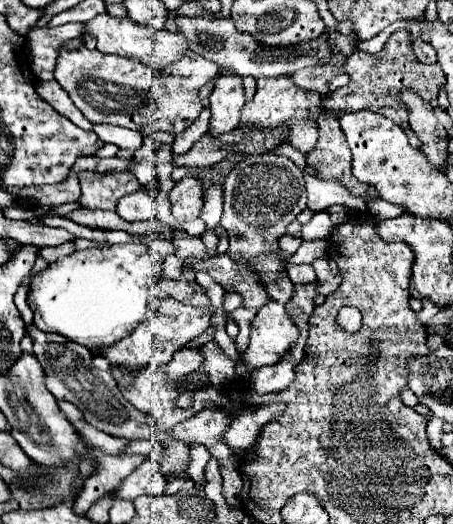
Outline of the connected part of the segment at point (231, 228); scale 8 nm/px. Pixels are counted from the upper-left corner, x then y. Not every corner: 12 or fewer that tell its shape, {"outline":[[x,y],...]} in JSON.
{"outline":[[251,155],[227,175],[229,253],[279,303],[277,239],[307,207],[297,165]]}

